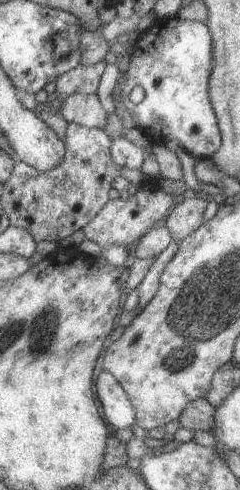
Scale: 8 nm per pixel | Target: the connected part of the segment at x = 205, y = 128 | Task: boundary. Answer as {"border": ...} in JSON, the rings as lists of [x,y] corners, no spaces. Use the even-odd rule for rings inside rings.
{"border":[[[172,16],[170,18],[158,18],[151,25],[149,29],[147,29],[144,33],[142,33],[137,41],[135,42],[135,51],[131,55],[130,59],[130,67],[128,67],[128,71],[124,71],[124,73],[120,73],[120,77],[118,77],[116,85],[120,88],[118,94],[120,97],[117,98],[112,95],[115,99],[117,105],[126,107],[126,110],[131,114],[134,121],[136,122],[136,126],[144,132],[148,140],[151,144],[159,144],[166,142],[177,142],[188,155],[191,155],[193,158],[212,158],[221,147],[221,132],[219,129],[219,124],[217,118],[215,117],[215,112],[213,106],[210,102],[209,95],[209,82],[212,74],[213,67],[213,38],[210,29],[207,27],[206,23],[200,22],[197,20],[184,20],[178,16]],[[136,86],[143,87],[145,90],[145,97],[141,103],[138,105],[133,104],[129,99],[129,94]]]}

